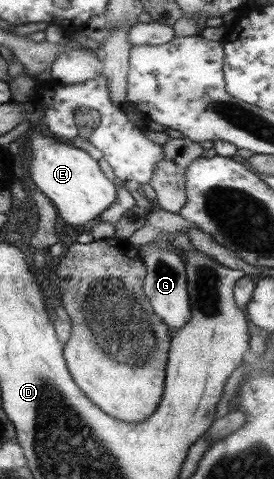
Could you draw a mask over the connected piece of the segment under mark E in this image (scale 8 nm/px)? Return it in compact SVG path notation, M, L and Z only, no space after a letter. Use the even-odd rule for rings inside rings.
M36 131L29 135L29 141L29 175L67 225L83 225L98 217L103 209L109 208L115 202L117 183L105 177L102 163L96 162L79 148L63 145Z

